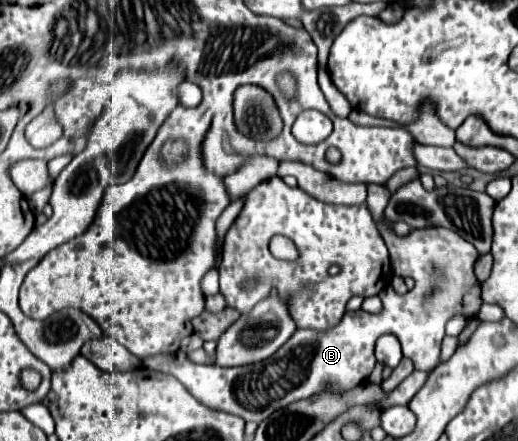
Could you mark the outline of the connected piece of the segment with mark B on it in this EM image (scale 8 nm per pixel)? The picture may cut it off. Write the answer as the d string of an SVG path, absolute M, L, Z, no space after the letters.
M379 225L379 231L391 255L393 273L410 276L410 270L419 270L415 287L411 291L407 291L405 295L387 293L387 297L383 297L383 313L371 315L361 309L346 311L343 319L327 331L297 329L281 347L281 351L277 351L277 355L245 367L197 365L191 363L185 353L149 357L143 361L145 367L159 369L177 377L205 407L233 413L243 417L245 421L255 423L261 423L277 409L325 391L327 383L331 383L339 391L357 387L371 375L376 364L375 341L385 333L393 333L398 337L403 356L413 359L415 369L427 373L433 371L439 365L445 323L457 313L461 313L463 317L479 313L481 287L473 273L473 265L479 253L469 241L445 227L417 229L411 231L405 239L397 239L397 235L393 235L385 225Z

